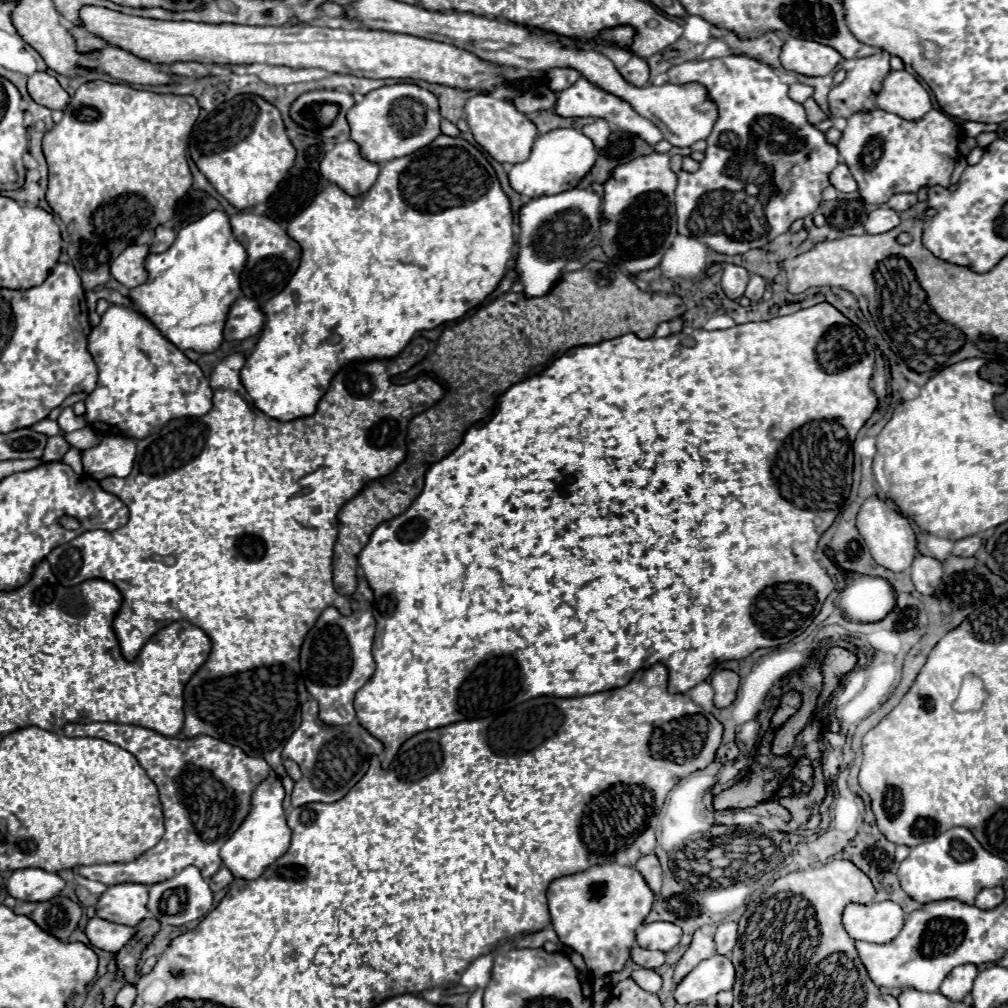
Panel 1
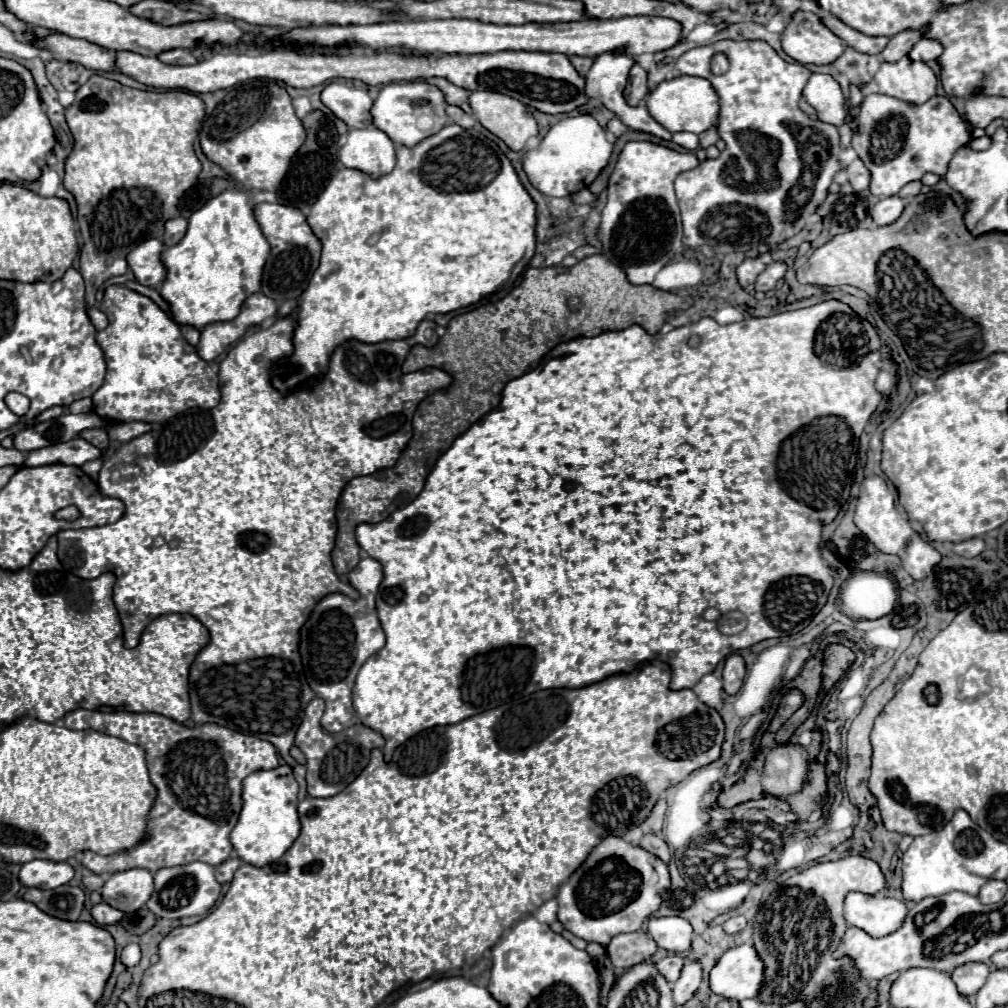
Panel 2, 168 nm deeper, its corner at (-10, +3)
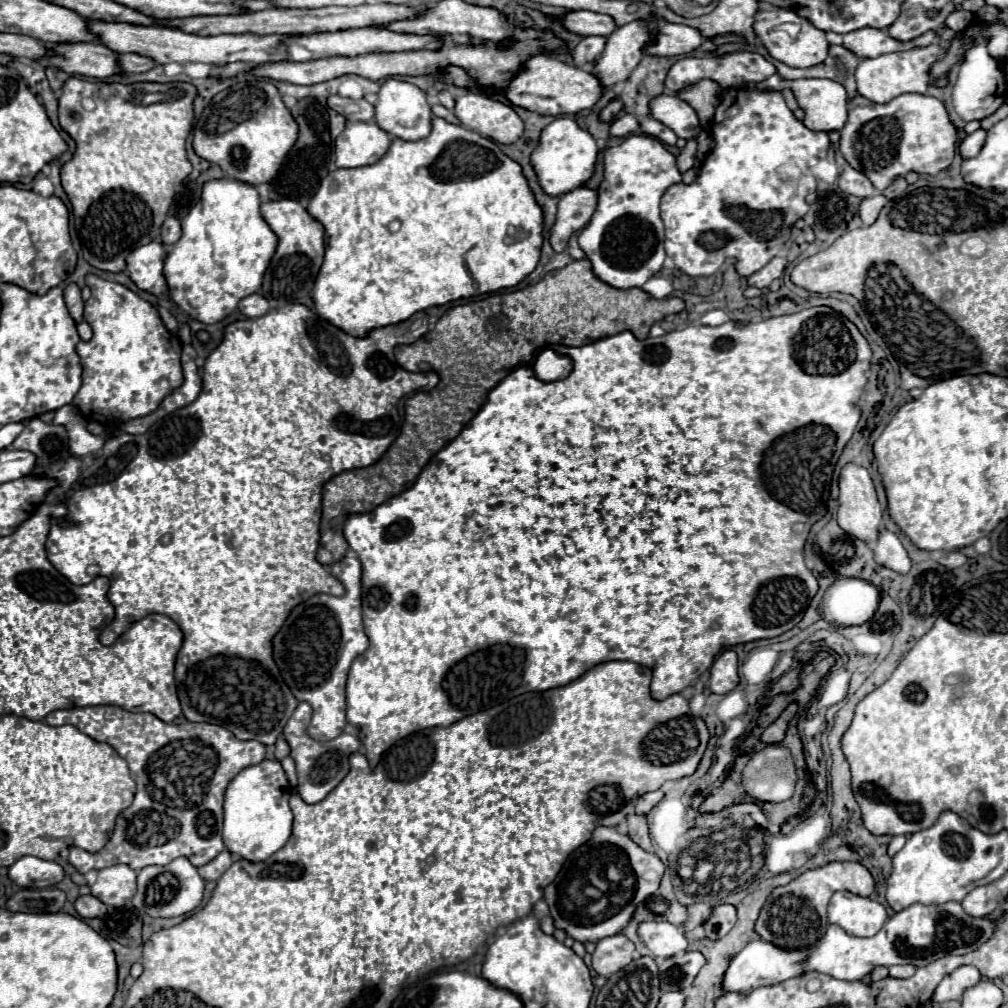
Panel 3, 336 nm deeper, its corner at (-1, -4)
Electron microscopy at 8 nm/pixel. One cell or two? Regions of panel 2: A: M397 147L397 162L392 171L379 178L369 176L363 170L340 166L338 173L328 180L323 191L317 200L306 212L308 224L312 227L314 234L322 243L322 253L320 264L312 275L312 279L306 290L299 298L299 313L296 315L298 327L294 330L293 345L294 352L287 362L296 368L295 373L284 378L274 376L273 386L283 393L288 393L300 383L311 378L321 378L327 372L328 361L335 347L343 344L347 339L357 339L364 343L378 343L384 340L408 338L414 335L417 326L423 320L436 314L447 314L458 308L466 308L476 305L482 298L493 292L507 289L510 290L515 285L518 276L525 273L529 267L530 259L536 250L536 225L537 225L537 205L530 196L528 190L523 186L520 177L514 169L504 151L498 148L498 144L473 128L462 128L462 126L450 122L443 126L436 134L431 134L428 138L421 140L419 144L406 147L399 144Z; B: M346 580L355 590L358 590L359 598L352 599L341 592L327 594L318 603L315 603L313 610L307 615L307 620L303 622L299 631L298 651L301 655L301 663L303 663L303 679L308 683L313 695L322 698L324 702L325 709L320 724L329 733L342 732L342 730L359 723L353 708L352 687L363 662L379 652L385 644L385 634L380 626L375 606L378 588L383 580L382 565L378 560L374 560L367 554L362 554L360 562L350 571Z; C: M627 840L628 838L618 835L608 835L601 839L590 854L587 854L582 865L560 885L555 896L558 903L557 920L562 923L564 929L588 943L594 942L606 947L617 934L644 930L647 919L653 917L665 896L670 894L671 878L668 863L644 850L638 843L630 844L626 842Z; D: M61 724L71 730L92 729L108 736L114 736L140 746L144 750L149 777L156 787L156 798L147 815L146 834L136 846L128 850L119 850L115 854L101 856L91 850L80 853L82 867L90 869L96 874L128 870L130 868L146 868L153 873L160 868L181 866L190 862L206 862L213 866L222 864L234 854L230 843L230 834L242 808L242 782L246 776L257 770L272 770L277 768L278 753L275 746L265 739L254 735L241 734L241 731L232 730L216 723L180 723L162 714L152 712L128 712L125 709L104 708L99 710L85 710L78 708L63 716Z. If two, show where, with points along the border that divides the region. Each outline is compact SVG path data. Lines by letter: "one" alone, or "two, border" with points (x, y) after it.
A: one
B: one
C: one
D: one

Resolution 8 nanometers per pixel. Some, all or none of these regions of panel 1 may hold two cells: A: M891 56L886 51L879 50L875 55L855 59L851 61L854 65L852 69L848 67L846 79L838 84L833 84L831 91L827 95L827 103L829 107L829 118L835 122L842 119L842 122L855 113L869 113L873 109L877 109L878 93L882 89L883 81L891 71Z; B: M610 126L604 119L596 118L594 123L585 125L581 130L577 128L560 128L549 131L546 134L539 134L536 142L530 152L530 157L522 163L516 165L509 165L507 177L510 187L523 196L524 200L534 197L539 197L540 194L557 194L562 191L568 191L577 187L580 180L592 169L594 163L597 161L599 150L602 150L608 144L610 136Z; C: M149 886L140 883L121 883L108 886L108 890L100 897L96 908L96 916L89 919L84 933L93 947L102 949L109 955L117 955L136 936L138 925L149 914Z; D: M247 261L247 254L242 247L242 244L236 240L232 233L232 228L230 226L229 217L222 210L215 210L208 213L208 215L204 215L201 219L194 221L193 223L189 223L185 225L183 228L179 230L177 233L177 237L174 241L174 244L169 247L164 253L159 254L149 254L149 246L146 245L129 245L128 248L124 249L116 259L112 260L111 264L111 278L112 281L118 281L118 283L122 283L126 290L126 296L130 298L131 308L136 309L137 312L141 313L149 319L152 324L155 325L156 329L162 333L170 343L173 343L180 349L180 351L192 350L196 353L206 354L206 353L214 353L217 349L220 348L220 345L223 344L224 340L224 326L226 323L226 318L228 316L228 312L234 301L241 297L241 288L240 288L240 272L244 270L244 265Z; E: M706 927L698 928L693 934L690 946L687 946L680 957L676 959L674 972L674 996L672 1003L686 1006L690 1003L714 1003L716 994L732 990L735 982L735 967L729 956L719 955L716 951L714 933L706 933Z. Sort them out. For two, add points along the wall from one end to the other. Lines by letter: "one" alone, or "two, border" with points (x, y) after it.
A: one
B: two, border (581, 129), (590, 140), (598, 150)
C: two, border (96, 916), (116, 923), (136, 928)
D: two, border (149, 254), (144, 259), (147, 278), (141, 284), (126, 291)
E: two, border (716, 954), (714, 953), (704, 958), (675, 983)

